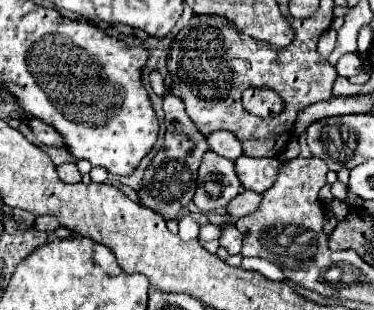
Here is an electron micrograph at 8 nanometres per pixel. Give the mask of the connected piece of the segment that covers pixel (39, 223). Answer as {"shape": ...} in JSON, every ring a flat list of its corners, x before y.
{"shape":[[37,216,35,228,39,232,53,232,55,228,59,228,59,222,57,222,57,218,51,218,51,216]]}

